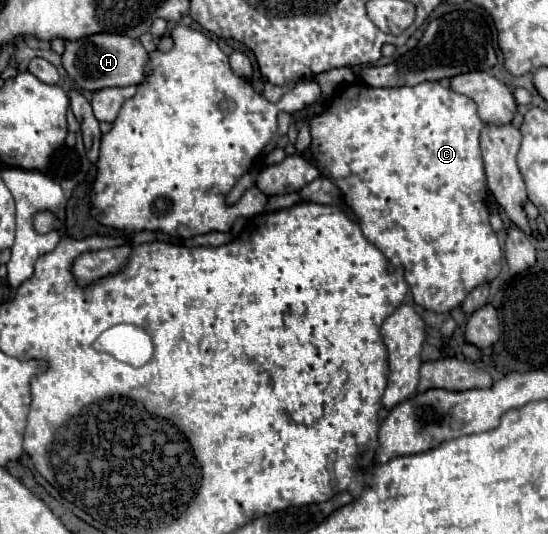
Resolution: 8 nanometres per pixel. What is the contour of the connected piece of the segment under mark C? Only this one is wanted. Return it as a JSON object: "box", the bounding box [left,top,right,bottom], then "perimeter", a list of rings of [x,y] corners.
{"box":[309,82,501,312],"perimeter":[[[421,82],[417,86],[397,86],[397,88],[373,88],[367,84],[345,84],[333,96],[329,108],[309,120],[309,130],[313,136],[313,142],[309,148],[313,152],[315,168],[319,168],[321,176],[329,178],[341,190],[347,206],[355,212],[359,220],[363,236],[387,256],[389,266],[405,270],[405,280],[411,288],[413,300],[425,310],[451,312],[463,302],[463,298],[473,288],[491,282],[501,272],[501,246],[499,246],[497,234],[493,232],[489,224],[489,210],[483,208],[483,204],[479,204],[479,200],[483,200],[483,188],[487,186],[485,172],[483,172],[483,160],[481,160],[481,148],[479,148],[479,134],[483,128],[485,128],[485,122],[477,116],[475,102],[463,94],[443,88],[439,82]]]}

